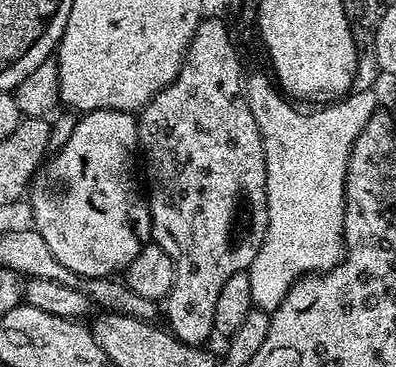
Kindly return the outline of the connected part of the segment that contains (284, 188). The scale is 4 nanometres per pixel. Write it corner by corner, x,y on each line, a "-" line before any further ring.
255,72
252,76
250,73
243,82
243,96
249,102
253,122
257,122
257,130
263,139
267,175
267,229
261,242
261,250
257,250
257,258
253,258
247,277
252,293
252,305
271,312
277,300
274,292
280,297
289,294
292,286
303,276
327,272
331,268
336,268
343,259
345,182
349,154
353,150
353,142
357,142
357,134
365,130
365,122
369,122
369,118
376,112
377,104
374,91
352,91
342,100
336,100
334,104
320,107
314,120
313,117
298,112
294,108
296,105
276,87
272,77
264,72

